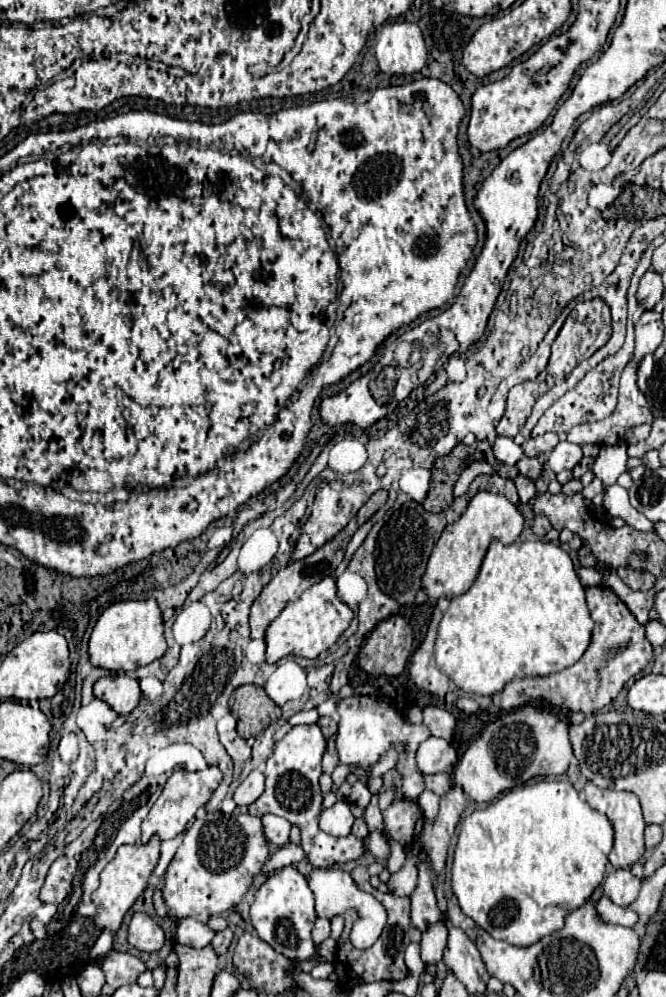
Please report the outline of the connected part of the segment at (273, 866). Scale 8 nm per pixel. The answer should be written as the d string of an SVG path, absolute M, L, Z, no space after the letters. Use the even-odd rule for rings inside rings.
M285 844L283 848L279 848L269 860L267 860L267 864L263 866L263 872L267 872L267 874L273 874L277 868L283 868L283 866L287 866L287 864L297 864L297 862L301 862L301 860L305 860L305 852L299 848L299 846L295 846L295 844Z

